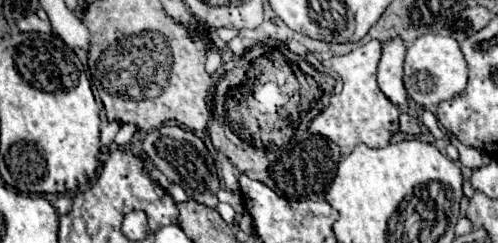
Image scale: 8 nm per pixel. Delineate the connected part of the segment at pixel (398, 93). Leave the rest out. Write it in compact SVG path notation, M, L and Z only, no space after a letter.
M394 37L382 45L382 57L378 63L378 85L380 91L394 103L404 107L408 101L406 89L402 85L402 63L406 47L400 37Z

